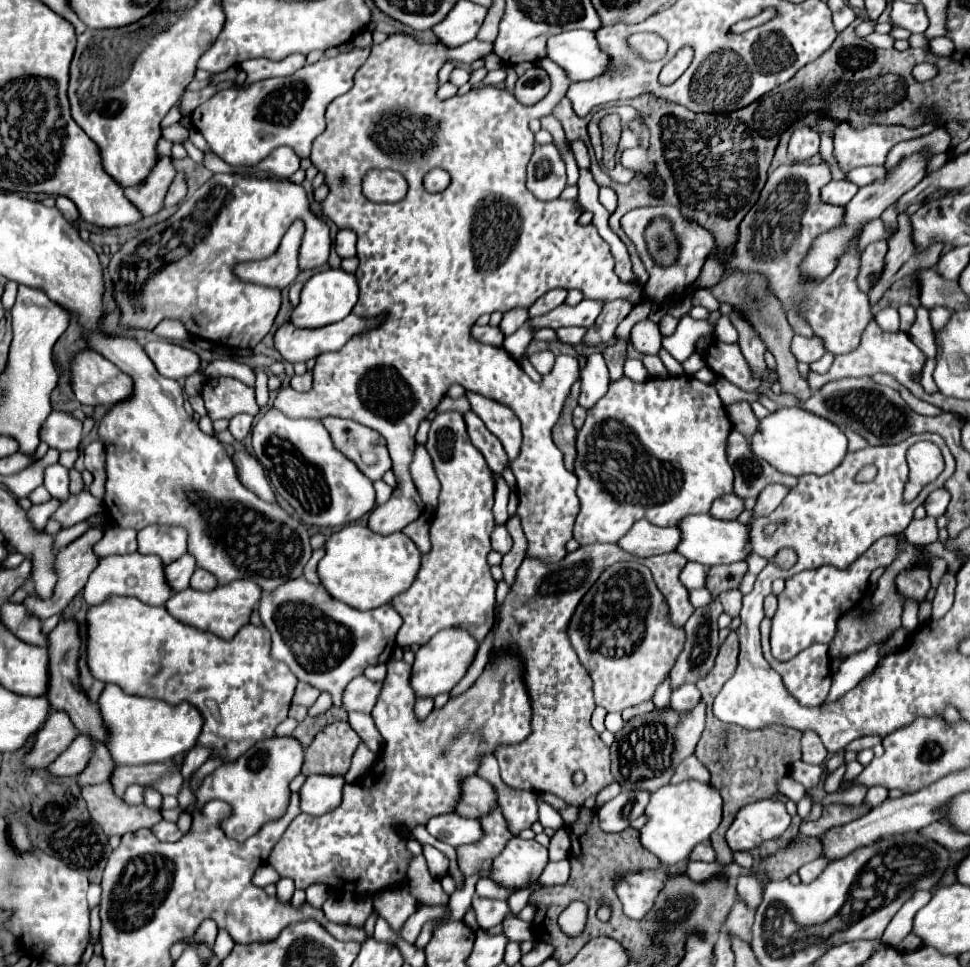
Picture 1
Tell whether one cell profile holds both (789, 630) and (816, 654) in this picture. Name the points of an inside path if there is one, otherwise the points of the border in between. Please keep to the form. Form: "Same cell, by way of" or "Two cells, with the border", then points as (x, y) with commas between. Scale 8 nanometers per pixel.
Two cells, with the border (772, 619), (770, 646), (773, 657), (779, 661), (785, 662), (795, 658), (801, 651), (808, 649), (815, 643), (828, 644)

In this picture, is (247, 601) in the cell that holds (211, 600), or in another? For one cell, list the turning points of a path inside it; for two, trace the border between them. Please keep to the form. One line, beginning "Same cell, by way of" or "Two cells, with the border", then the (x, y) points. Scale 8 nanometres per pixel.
Same cell, by way of (229, 597)

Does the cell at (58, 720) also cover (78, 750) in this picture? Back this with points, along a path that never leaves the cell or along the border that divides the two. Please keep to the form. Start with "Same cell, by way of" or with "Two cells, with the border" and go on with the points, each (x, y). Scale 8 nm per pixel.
Two cells, with the border (48, 768), (49, 765), (52, 765), (61, 756), (61, 753), (64, 753), (69, 748), (69, 745), (71, 745), (71, 743), (78, 737), (78, 734)

